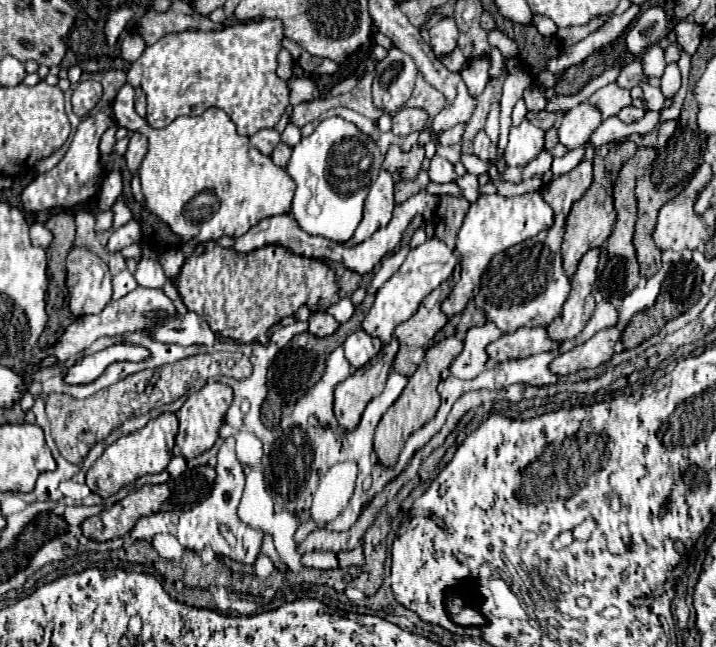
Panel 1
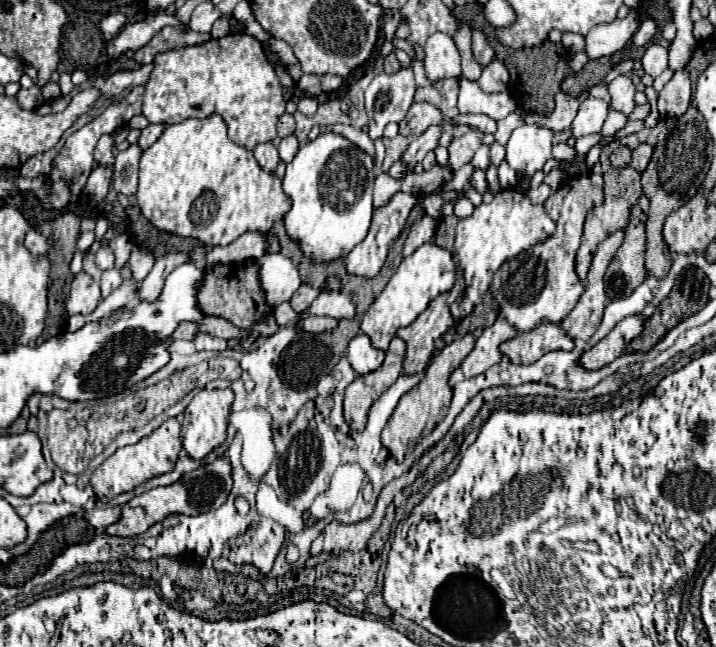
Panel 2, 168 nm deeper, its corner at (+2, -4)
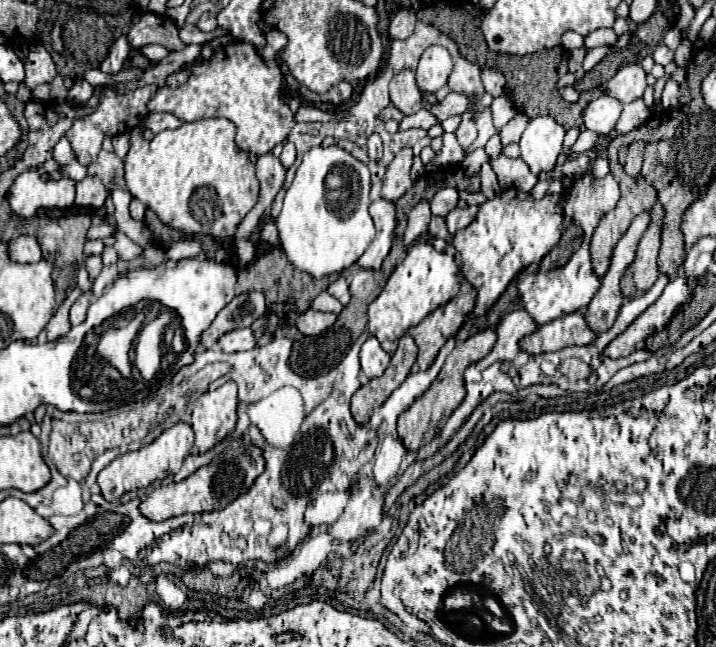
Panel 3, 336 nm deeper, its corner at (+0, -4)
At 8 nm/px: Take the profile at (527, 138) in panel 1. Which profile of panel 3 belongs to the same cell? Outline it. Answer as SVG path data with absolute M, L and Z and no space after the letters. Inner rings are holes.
M551 116L533 118L519 142L521 160L529 166L533 174L547 172L555 166L557 156L561 154L565 138L565 128L555 122Z

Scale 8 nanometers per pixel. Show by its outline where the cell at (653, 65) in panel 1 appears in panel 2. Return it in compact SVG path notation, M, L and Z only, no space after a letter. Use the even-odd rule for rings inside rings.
M651 44L643 58L641 58L641 64L643 64L643 70L649 74L649 76L659 76L663 70L667 70L667 50L659 44Z

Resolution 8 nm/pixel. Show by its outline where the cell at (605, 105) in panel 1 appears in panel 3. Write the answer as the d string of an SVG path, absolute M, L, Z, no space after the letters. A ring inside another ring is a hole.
M625 64L619 72L609 80L607 94L615 96L619 102L627 104L643 96L647 88L647 72L641 64Z

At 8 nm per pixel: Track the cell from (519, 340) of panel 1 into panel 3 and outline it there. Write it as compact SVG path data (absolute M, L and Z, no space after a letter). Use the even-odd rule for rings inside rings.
M573 312L549 324L539 326L533 334L525 336L519 344L527 354L533 356L543 352L555 352L567 346L585 346L591 344L595 338L597 334L587 326L583 314Z

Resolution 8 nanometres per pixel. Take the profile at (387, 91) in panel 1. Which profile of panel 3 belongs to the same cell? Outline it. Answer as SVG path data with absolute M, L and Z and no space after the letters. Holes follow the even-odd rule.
M371 134L367 140L367 150L369 150L369 158L371 160L381 160L383 158L383 144L379 134Z

